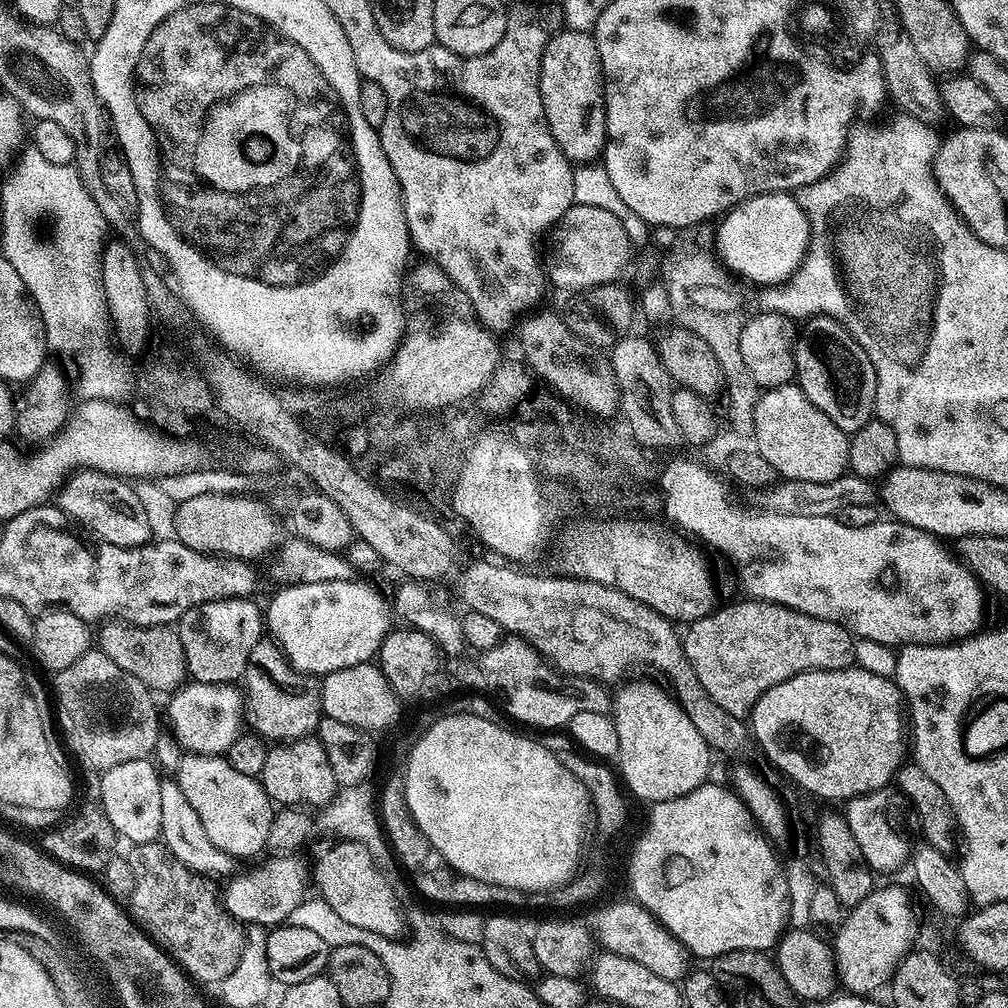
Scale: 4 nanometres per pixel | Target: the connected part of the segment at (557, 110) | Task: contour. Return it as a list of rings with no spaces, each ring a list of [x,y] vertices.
[[[563,30],[549,39],[542,54],[540,67],[540,93],[546,122],[560,153],[576,166],[588,166],[601,159],[604,141],[608,138],[604,113],[604,74],[600,71],[600,55],[596,41],[589,33]]]

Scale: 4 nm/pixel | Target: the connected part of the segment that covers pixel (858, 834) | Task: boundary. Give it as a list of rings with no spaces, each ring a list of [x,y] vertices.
[[[889,786],[868,792],[864,796],[854,796],[851,800],[847,801],[846,807],[843,809],[843,814],[848,820],[850,834],[854,834],[855,840],[858,841],[858,847],[862,850],[862,858],[866,858],[866,862],[872,868],[873,873],[896,872],[903,864],[905,867],[905,865],[909,863],[910,857],[914,851],[912,836],[908,833],[910,805],[899,788]]]

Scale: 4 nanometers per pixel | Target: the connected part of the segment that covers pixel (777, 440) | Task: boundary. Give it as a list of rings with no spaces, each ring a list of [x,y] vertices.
[[[795,383],[767,389],[756,403],[751,427],[756,431],[755,451],[760,452],[783,479],[834,482],[834,478],[849,471],[849,433],[838,430]]]

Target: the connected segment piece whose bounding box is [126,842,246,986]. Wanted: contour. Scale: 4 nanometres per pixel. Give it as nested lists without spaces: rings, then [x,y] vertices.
[[[163,842],[137,844],[131,851],[132,853],[127,853],[126,856],[134,870],[134,892],[130,901],[131,915],[138,921],[139,927],[147,932],[193,981],[201,985],[202,983],[219,985],[220,981],[228,977],[230,970],[238,966],[238,958],[242,958],[246,928],[225,908],[221,889],[216,889],[217,881],[211,876],[195,872],[178,858],[174,858],[174,854]]]

